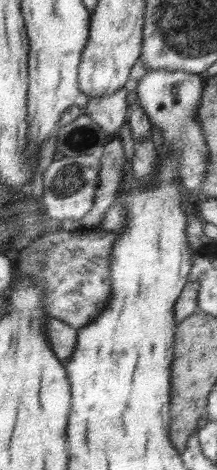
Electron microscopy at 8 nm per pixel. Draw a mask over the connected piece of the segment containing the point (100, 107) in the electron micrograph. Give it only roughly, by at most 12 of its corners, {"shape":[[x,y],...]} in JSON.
{"shape":[[122,87],[92,97],[84,113],[113,137],[130,104]]}

